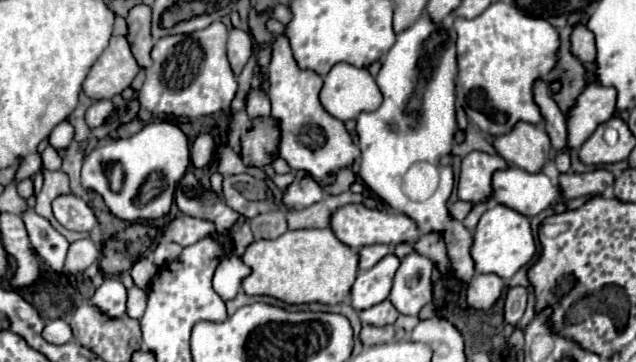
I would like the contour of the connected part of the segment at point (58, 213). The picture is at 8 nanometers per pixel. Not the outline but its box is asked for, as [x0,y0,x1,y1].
[52,192,98,232]

